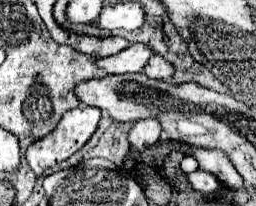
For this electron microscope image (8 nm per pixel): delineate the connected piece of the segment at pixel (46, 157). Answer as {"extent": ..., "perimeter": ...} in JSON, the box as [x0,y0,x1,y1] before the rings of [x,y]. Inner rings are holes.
{"extent":[27,105,101,175],"perimeter":[[[79,105],[67,111],[51,133],[29,145],[27,161],[31,169],[37,175],[41,175],[45,169],[53,167],[55,163],[61,163],[67,157],[71,157],[91,139],[99,119],[101,111],[91,109],[87,105]]]}

